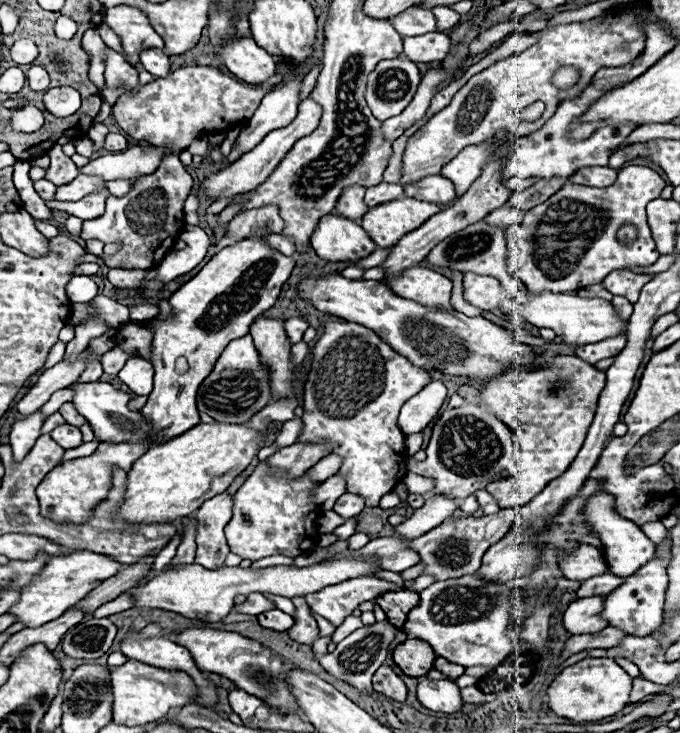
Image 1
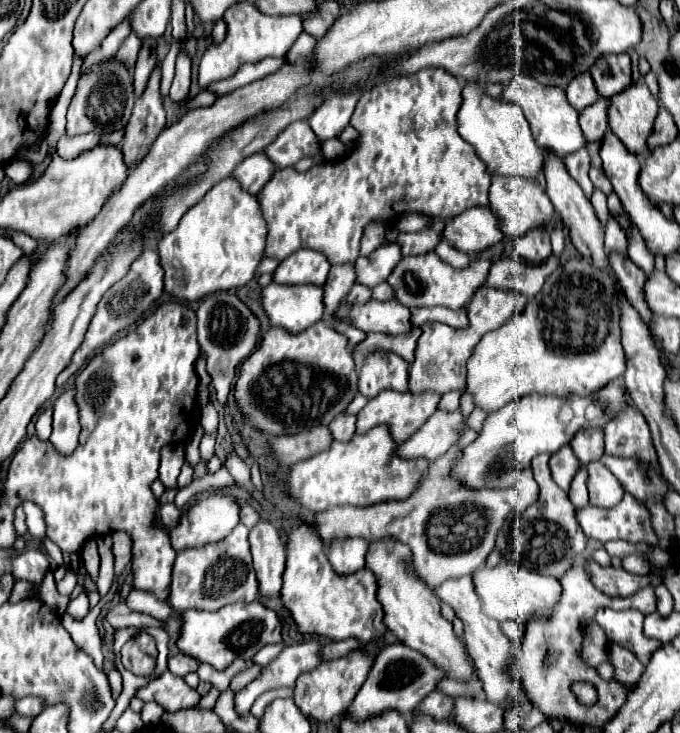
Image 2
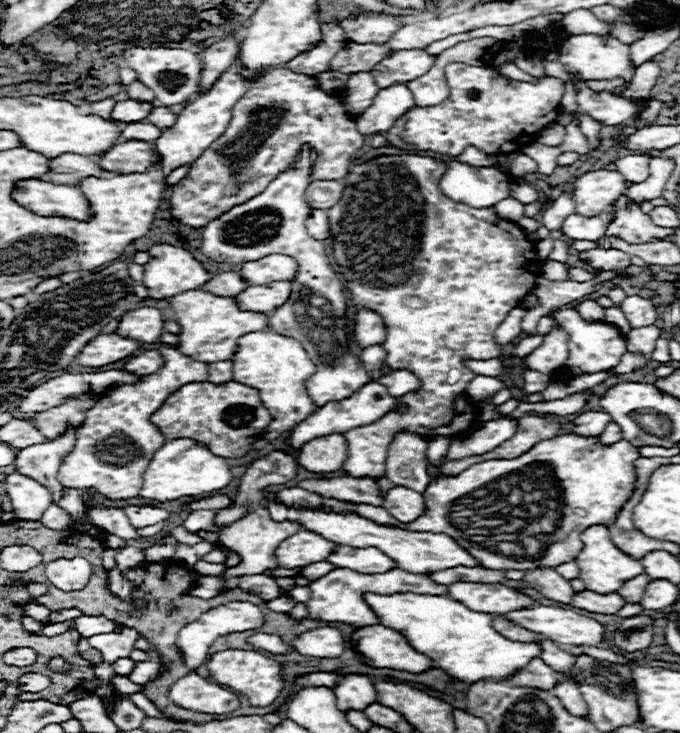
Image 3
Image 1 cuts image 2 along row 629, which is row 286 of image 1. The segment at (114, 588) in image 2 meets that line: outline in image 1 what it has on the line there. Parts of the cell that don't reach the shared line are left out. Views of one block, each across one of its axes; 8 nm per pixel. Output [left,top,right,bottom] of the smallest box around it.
[66,276,98,304]

